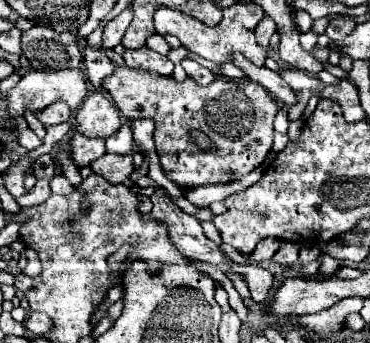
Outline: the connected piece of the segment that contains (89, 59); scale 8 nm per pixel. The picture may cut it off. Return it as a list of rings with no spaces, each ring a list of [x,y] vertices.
[[[85,47],[83,51],[83,63],[85,63],[85,73],[89,77],[89,81],[99,87],[101,85],[101,79],[109,73],[113,73],[115,65],[113,61],[105,55],[105,49],[91,49],[91,47]]]

